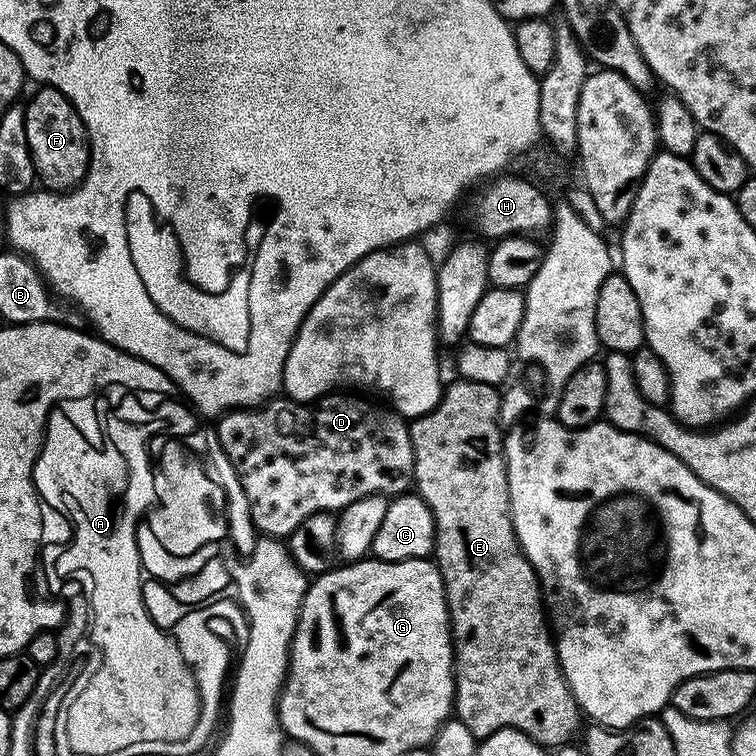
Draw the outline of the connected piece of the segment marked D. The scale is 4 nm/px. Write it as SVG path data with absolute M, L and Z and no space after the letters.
M344 394L322 396L310 404L273 398L255 408L231 409L215 421L216 437L234 466L246 494L252 526L261 537L288 538L311 515L339 513L350 502L358 502L358 498L377 494L392 498L409 491L414 480L409 421L383 403L371 404L356 396L340 395Z

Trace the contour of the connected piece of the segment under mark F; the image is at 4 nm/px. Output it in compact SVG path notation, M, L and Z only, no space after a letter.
M47 86L37 87L37 92L29 98L28 104L23 105L24 117L26 118L26 142L30 146L30 154L34 162L37 181L45 184L47 191L52 194L69 191L84 181L88 172L88 132L80 115L74 110L72 103L56 88Z

